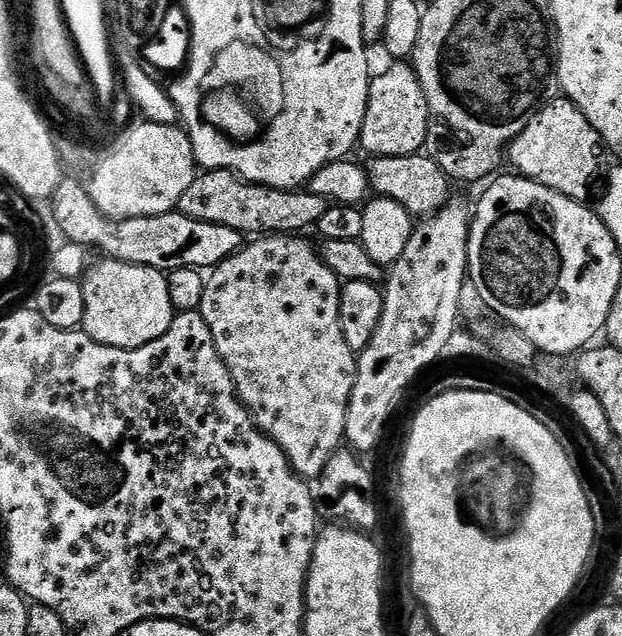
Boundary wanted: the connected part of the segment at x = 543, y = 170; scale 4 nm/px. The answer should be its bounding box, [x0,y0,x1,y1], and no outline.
[506,99,602,202]

